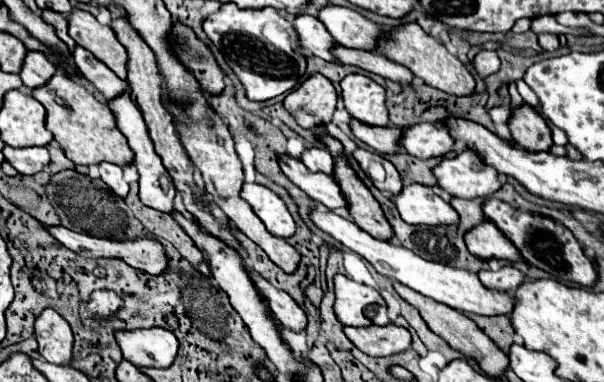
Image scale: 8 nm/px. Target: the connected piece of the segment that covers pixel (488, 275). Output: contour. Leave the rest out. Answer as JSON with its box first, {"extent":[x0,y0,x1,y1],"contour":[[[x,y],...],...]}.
{"extent":[479,265,525,291],"contour":[[[507,265],[507,267],[501,267],[499,271],[479,271],[479,279],[489,289],[515,291],[525,281],[525,275],[519,269]]]}

